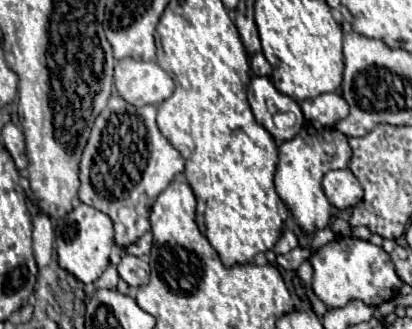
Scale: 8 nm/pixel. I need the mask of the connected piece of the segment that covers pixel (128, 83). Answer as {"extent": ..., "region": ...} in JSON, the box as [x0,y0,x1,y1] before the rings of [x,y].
{"extent":[114,59,174,107],"region":[[[122,59],[116,63],[114,67],[114,81],[116,81],[116,89],[118,93],[132,103],[134,107],[140,105],[160,105],[164,99],[168,99],[168,95],[172,95],[174,91],[174,81],[172,77],[154,61],[138,61],[138,59]]]}

